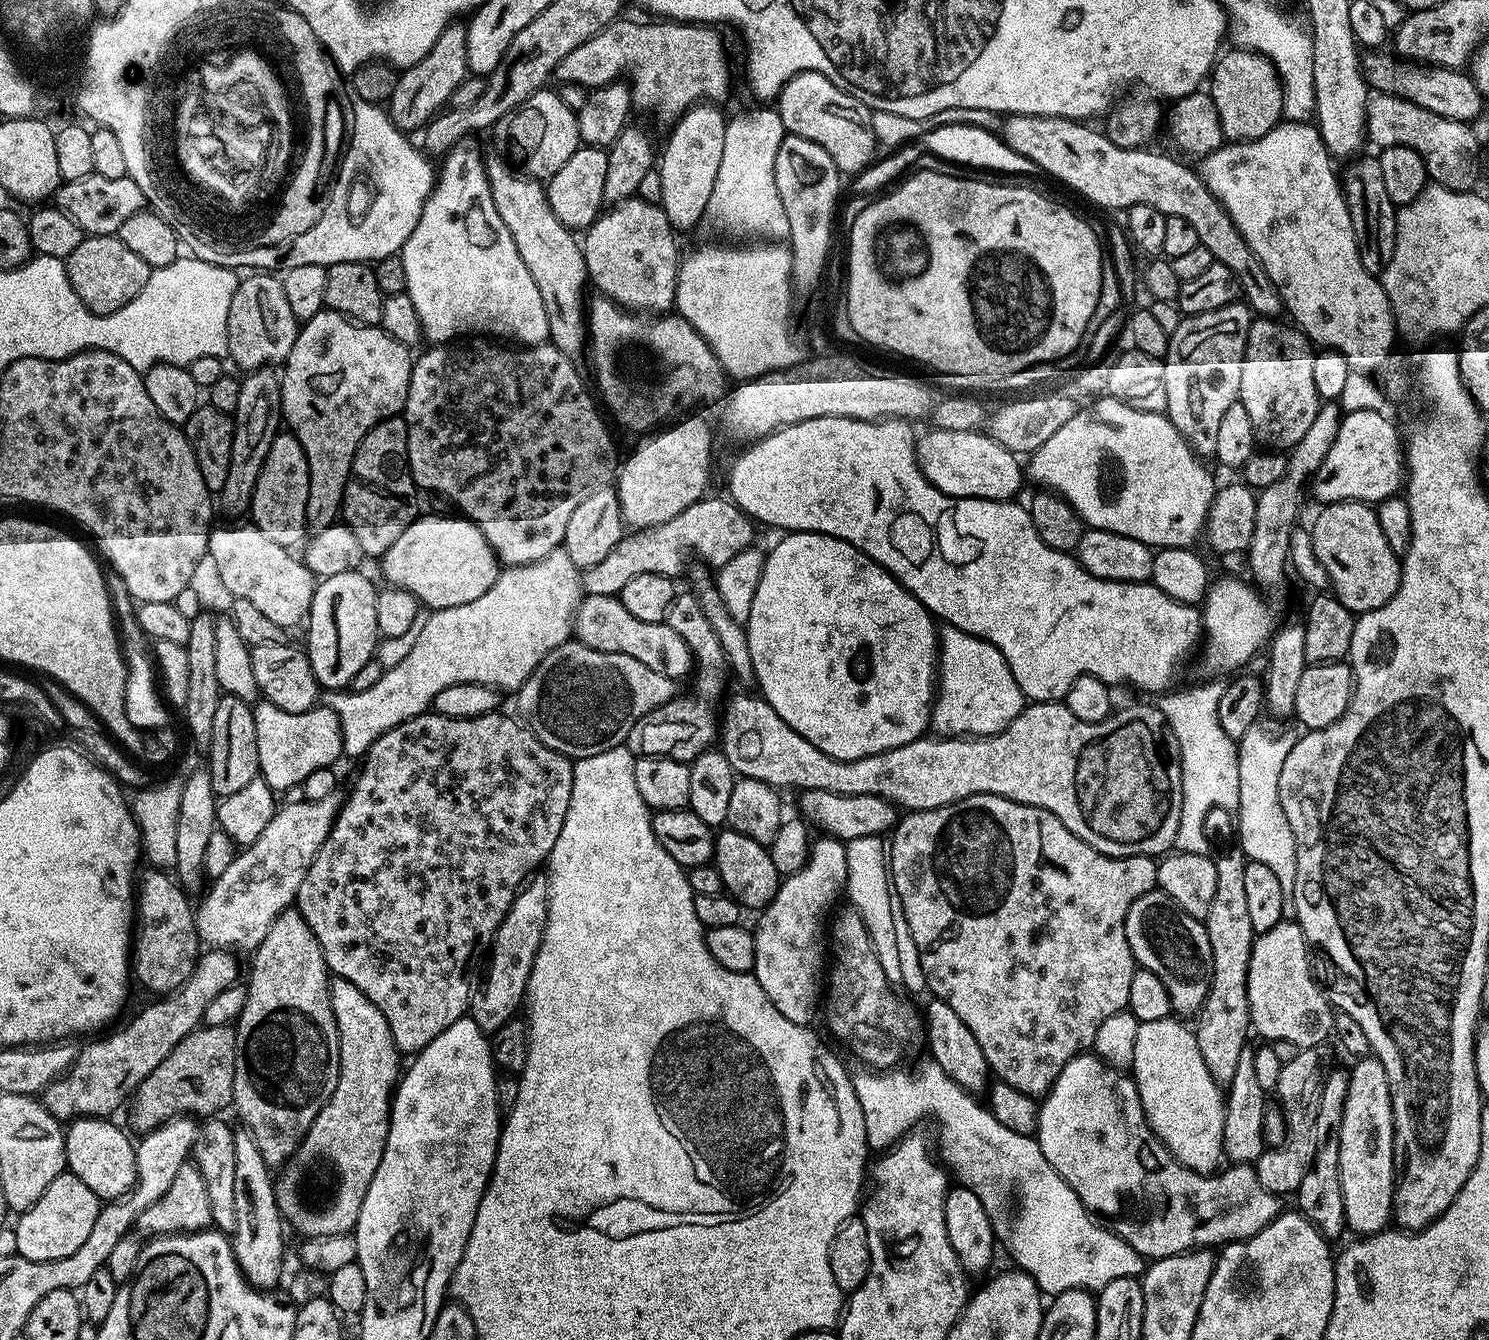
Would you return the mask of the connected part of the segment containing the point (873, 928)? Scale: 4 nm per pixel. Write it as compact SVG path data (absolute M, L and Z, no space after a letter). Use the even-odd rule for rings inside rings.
M867 836L866 838L854 838L846 844L846 900L851 907L856 909L856 913L862 918L862 922L868 931L870 942L874 946L874 954L878 954L878 962L882 964L884 977L887 978L889 985L900 984L902 973L899 970L897 935L894 934L893 914L891 914L891 894L894 891L890 879L890 860L886 855L886 844L880 836Z

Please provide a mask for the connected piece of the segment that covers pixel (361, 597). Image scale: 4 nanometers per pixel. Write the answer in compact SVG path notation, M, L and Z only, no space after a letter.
M357 570L326 576L315 585L312 605L306 619L306 627L308 626L306 651L310 666L314 670L314 678L320 684L321 689L347 689L351 679L354 678L354 674L357 674L362 666L365 666L377 655L378 637L380 636L380 631L376 625L376 594L378 588L377 585L372 585L362 573L363 571Z

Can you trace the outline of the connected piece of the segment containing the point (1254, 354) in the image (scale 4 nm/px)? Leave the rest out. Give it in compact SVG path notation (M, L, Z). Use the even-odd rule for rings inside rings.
M1276 318L1253 319L1242 358L1238 403L1246 406L1257 445L1268 450L1291 450L1300 443L1322 403L1314 386L1313 345L1299 327L1280 322Z

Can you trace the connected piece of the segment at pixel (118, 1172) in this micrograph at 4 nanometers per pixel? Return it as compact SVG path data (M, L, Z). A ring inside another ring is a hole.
M94 1116L77 1118L67 1125L64 1133L67 1171L86 1182L86 1186L90 1186L90 1190L104 1202L119 1200L136 1184L136 1150L133 1141L128 1141L127 1131L124 1133L112 1122L111 1119Z

